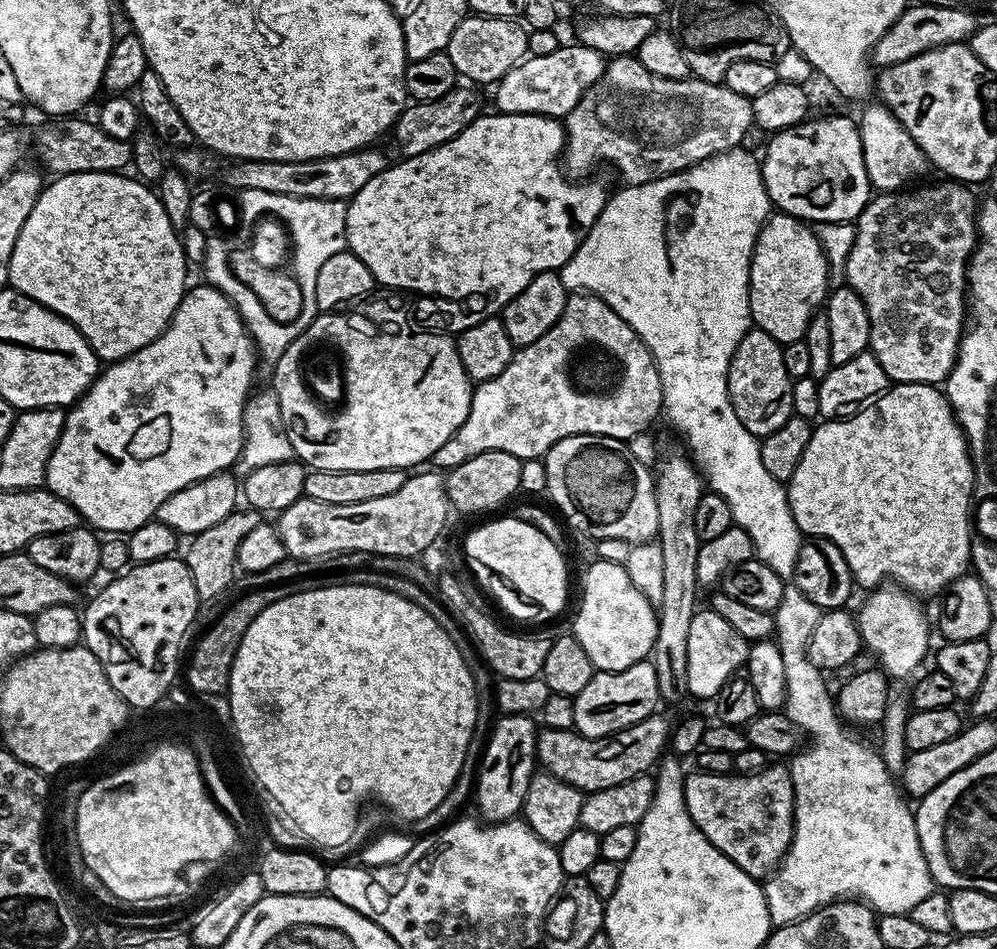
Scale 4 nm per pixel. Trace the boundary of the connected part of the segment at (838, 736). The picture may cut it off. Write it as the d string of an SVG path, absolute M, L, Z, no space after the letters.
M794 586L785 587L782 594L782 602L776 607L774 613L776 618L775 639L780 645L780 653L782 654L782 662L786 662L786 698L784 699L783 713L790 718L790 722L794 722L800 727L801 733L805 737L812 739L812 745L801 747L799 751L791 757L790 775L792 778L792 789L794 790L794 826L792 827L792 841L788 847L788 853L784 856L784 861L780 863L780 867L763 881L762 887L764 897L766 898L766 906L768 913L772 919L773 925L783 926L785 924L794 924L803 916L809 916L811 912L816 912L820 908L825 908L827 904L833 904L841 898L855 898L868 905L869 908L877 913L883 914L908 914L914 906L918 906L918 902L922 902L922 898L926 898L926 894L934 891L934 881L926 858L922 854L922 846L918 838L918 830L916 829L916 817L913 809L908 808L909 801L902 795L901 789L890 775L888 767L884 764L884 757L879 751L876 752L872 748L867 748L860 740L855 740L852 736L844 733L845 725L842 723L842 717L838 711L837 701L828 693L828 684L824 681L825 673L808 661L807 648L814 634L815 627L821 617L822 610L818 606L814 606L814 602L810 602L810 598L806 598L806 594L802 594L802 590L798 590Z

